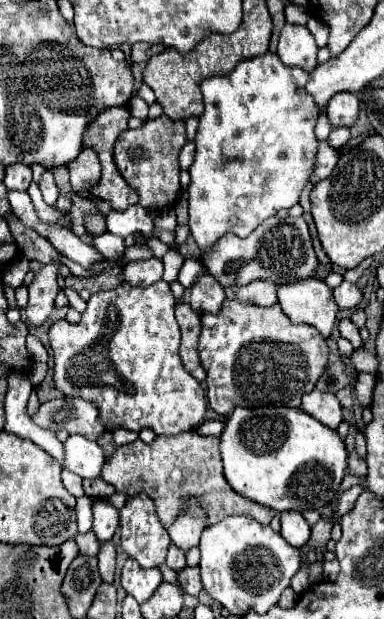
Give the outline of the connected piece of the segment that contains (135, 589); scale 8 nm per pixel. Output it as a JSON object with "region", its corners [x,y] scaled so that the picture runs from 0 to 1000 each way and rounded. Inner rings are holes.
{"region":[[[333,901],[323,918],[318,918],[318,931],[313,931],[313,943],[318,950],[354,966],[354,973],[380,973],[401,953],[417,947],[422,940],[422,927],[411,918],[370,918],[354,905]]]}

